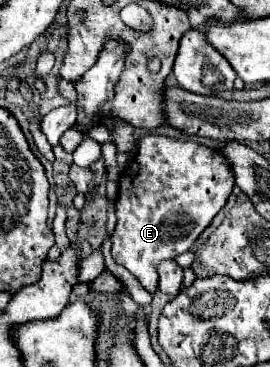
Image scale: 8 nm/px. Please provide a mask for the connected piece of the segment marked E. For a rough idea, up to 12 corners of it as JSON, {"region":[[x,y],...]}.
{"region":[[145,135],[119,177],[113,259],[149,293],[233,187],[195,141]]}

